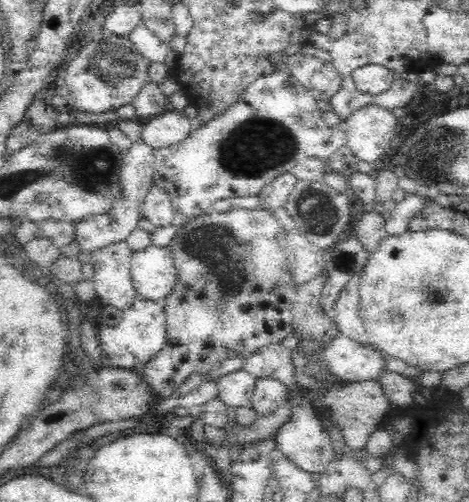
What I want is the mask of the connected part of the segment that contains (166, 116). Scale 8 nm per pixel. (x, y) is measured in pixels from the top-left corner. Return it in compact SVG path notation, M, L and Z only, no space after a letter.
M169 108L152 118L144 126L140 137L155 149L176 146L192 136L192 122L185 111Z

